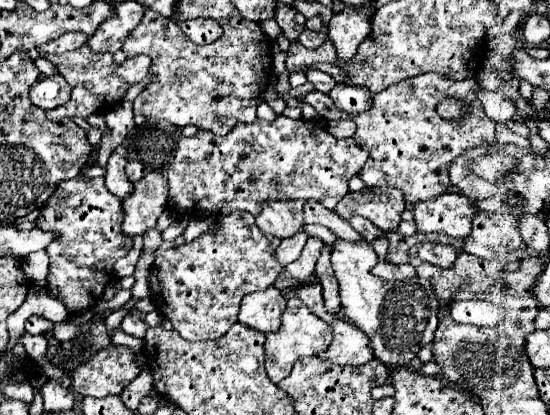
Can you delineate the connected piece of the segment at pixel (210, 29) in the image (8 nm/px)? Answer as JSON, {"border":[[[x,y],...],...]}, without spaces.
{"border":[[[196,18],[196,20],[184,20],[178,22],[182,24],[180,28],[188,34],[188,38],[196,44],[210,44],[214,40],[218,40],[222,36],[222,26],[216,20],[204,20],[204,18]]]}

